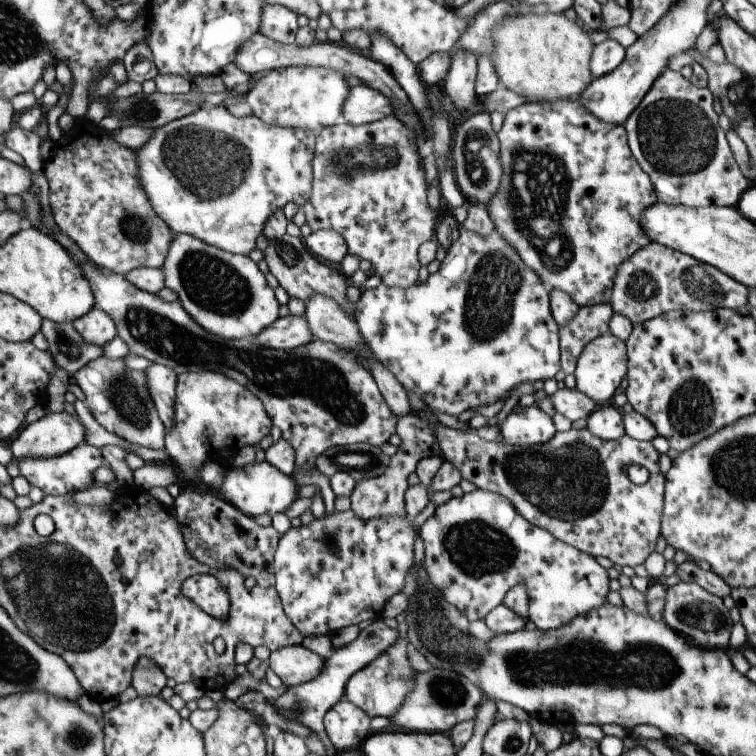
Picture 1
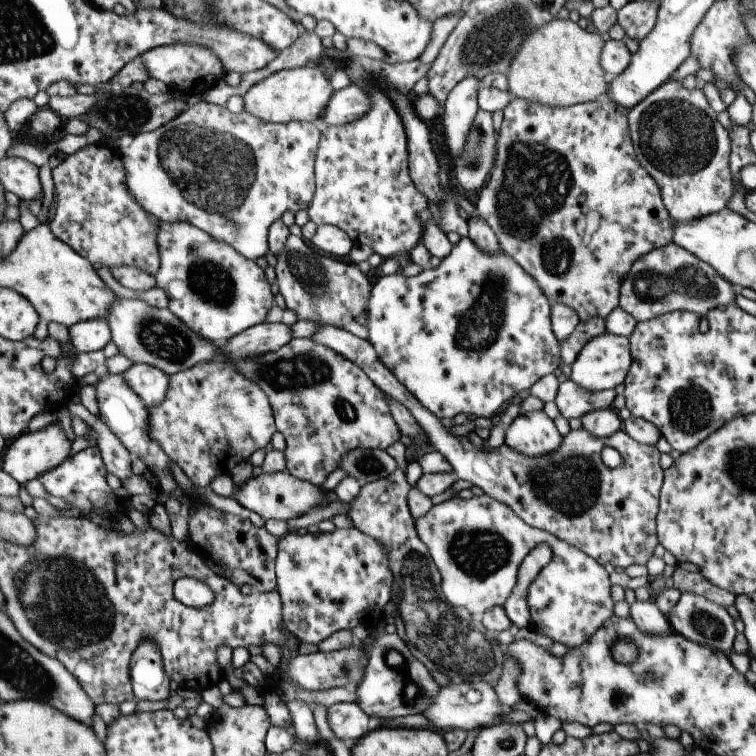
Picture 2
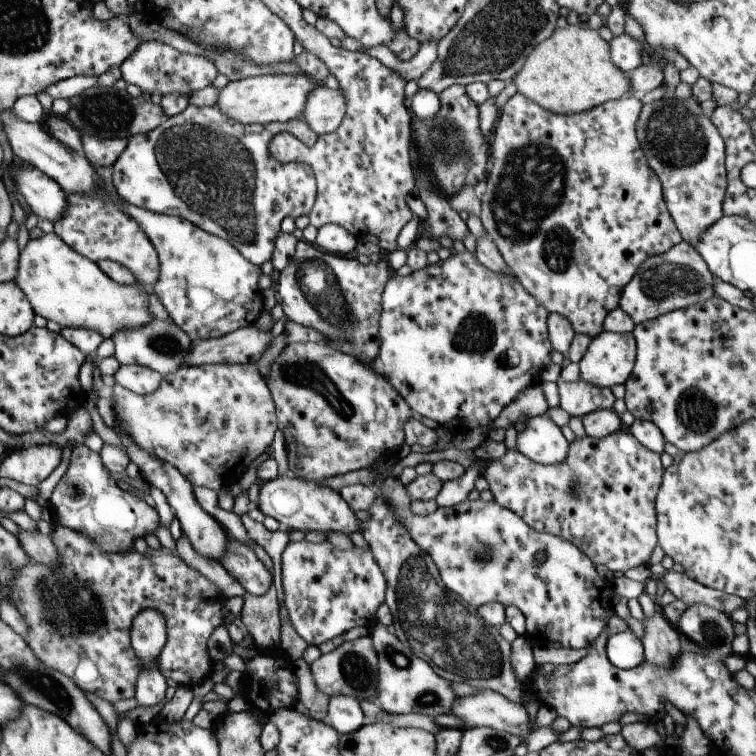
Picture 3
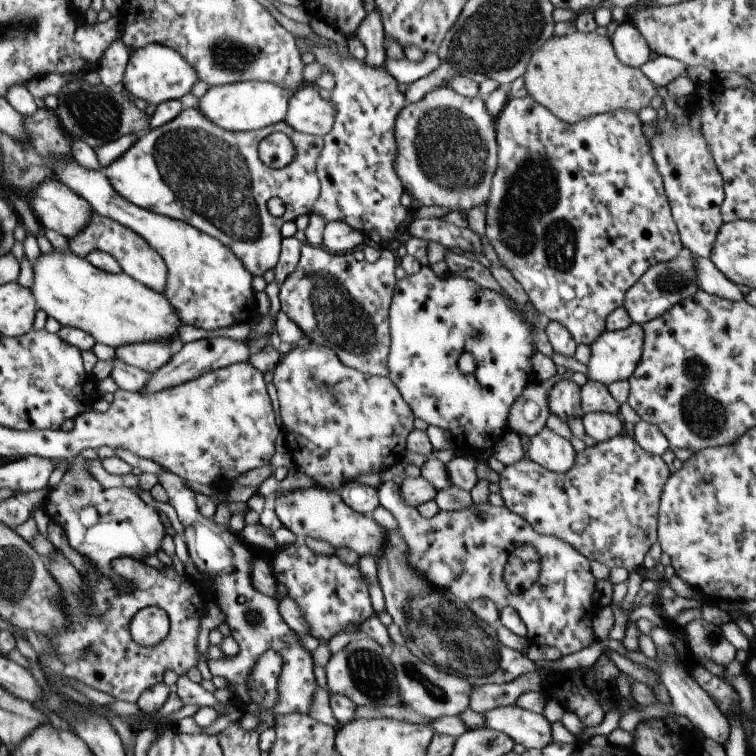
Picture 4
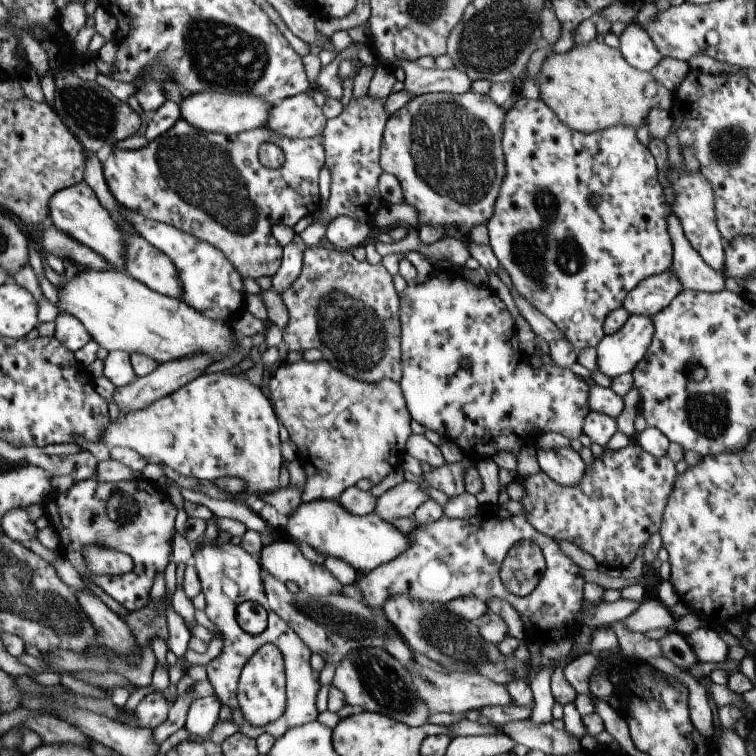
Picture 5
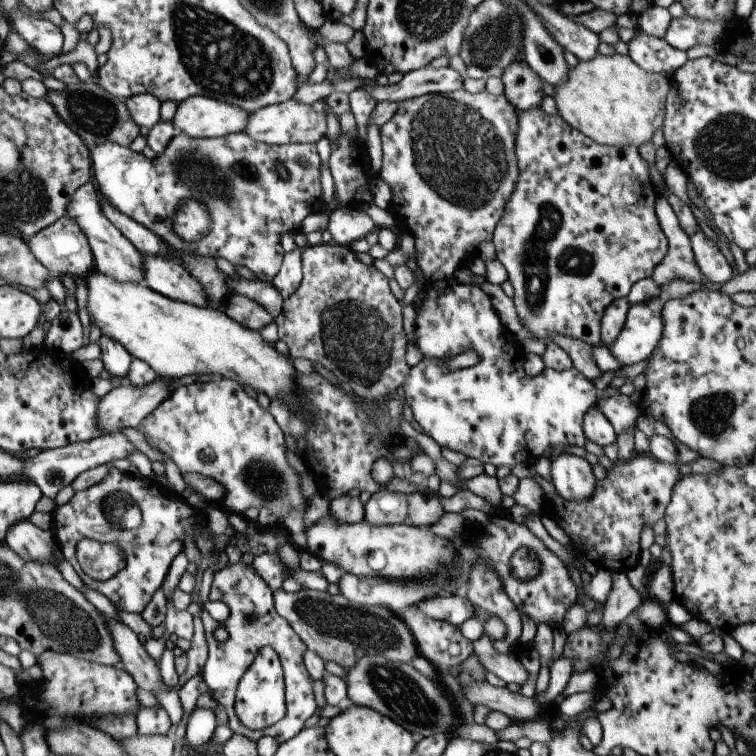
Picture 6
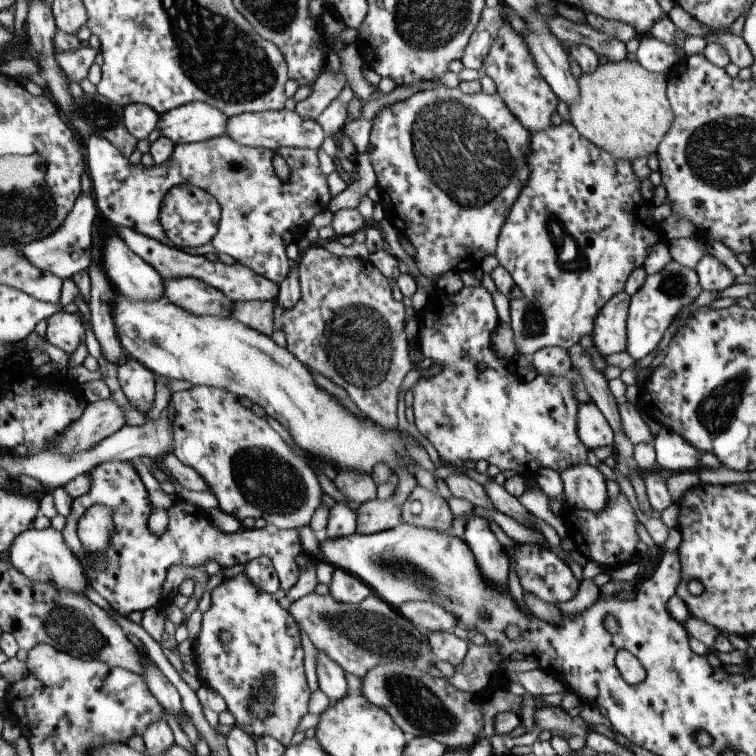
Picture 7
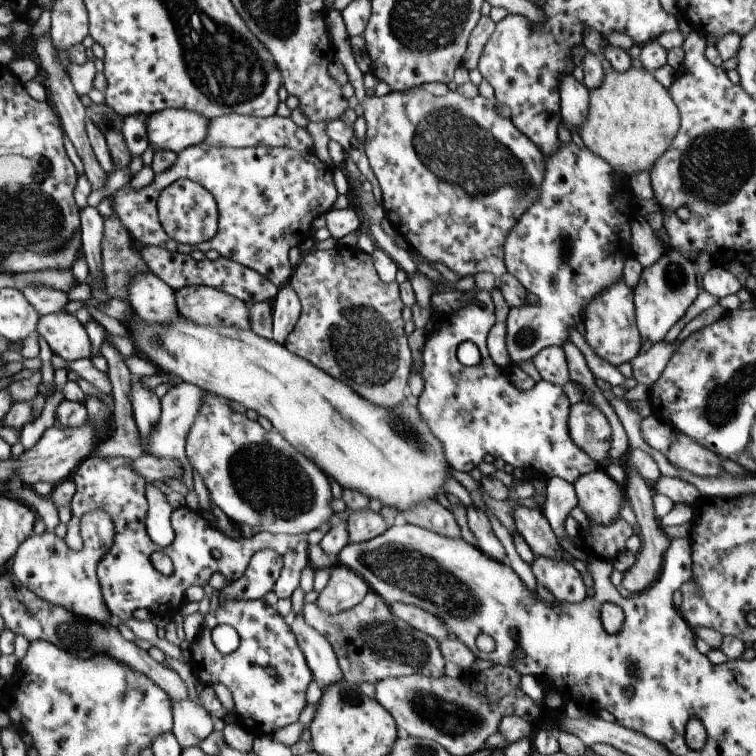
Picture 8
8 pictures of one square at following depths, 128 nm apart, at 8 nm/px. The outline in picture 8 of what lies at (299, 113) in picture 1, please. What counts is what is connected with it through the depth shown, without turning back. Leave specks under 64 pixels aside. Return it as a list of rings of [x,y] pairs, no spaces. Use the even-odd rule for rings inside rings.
[[[165,109],[147,115],[145,130],[153,153],[156,150],[181,152],[185,148],[203,143],[207,132],[207,118],[197,112],[183,109]]]

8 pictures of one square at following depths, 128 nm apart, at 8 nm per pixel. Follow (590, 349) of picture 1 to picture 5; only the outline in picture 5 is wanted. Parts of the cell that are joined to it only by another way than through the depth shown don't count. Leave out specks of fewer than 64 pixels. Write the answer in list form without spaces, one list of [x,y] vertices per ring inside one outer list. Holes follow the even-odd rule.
[[[628,315],[625,324],[619,330],[610,335],[603,335],[597,346],[594,346],[597,369],[609,378],[631,372],[643,358],[651,338],[651,316]]]

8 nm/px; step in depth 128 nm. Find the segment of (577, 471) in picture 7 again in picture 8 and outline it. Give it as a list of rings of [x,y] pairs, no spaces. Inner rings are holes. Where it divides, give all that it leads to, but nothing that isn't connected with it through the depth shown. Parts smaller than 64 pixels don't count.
[[[597,467],[593,472],[579,476],[572,485],[577,496],[577,506],[590,522],[597,526],[609,526],[619,518],[619,505],[626,500],[624,490],[608,475],[606,469]]]

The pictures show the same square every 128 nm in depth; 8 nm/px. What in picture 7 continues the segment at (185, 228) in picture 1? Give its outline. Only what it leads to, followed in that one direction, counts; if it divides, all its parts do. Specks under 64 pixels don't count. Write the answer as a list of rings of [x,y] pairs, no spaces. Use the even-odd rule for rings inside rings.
[[[97,134],[88,135],[84,140],[86,171],[100,218],[172,246],[159,224],[161,200],[169,188],[183,182],[193,184],[216,199],[220,217],[217,232],[207,244],[183,250],[190,255],[227,254],[235,263],[275,284],[287,276],[291,265],[285,247],[304,242],[311,218],[327,209],[331,200],[326,176],[318,167],[317,153],[306,148],[279,147],[273,151],[235,144],[234,140],[221,135],[201,142],[176,144],[168,160],[145,168],[141,163],[131,166],[123,154]],[[274,155],[281,156],[287,164],[289,176],[285,182],[275,175]]]

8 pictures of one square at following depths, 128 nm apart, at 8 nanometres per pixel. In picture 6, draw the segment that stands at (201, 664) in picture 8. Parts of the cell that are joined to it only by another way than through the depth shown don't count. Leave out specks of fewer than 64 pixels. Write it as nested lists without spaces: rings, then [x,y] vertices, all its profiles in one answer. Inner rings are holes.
[[[238,561],[236,564],[227,563],[224,569],[214,572],[208,592],[208,600],[223,602],[228,608],[228,616],[223,621],[216,621],[200,609],[200,619],[205,633],[205,644],[207,645],[207,658],[201,668],[201,678],[208,688],[208,693],[223,706],[228,727],[233,734],[246,736],[254,743],[261,736],[269,735],[278,744],[287,742],[295,736],[305,724],[305,719],[315,712],[317,705],[312,693],[312,680],[305,670],[302,656],[306,650],[305,644],[291,628],[284,618],[281,618],[273,608],[273,596],[269,587],[253,572],[251,565],[245,565]],[[224,628],[227,631],[225,641],[217,641],[214,631]],[[259,648],[273,648],[282,668],[284,684],[285,712],[283,718],[271,724],[267,728],[249,730],[239,722],[234,711],[235,689],[245,670],[251,666],[251,662]]]

